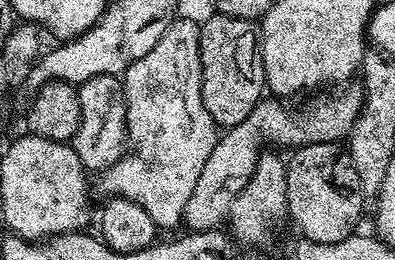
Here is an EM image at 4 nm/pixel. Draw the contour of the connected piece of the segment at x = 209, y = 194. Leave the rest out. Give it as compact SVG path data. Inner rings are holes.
M354 91L348 92L347 95L322 94L326 93L318 93L310 97L315 97L315 99L308 100L299 111L286 111L285 105L282 104L285 102L281 98L263 98L262 102L256 105L256 109L252 109L252 113L248 113L248 117L244 117L244 121L240 121L240 125L223 130L217 136L212 153L208 153L208 161L204 161L204 169L200 169L200 181L196 181L196 189L192 189L192 197L188 197L188 205L182 214L182 223L190 226L187 228L191 232L212 231L221 228L227 222L232 201L236 201L236 197L242 192L244 185L248 185L258 160L263 154L262 146L265 143L275 143L278 147L297 149L305 147L308 143L338 143L345 140L358 119L360 98L358 99L358 95Z

